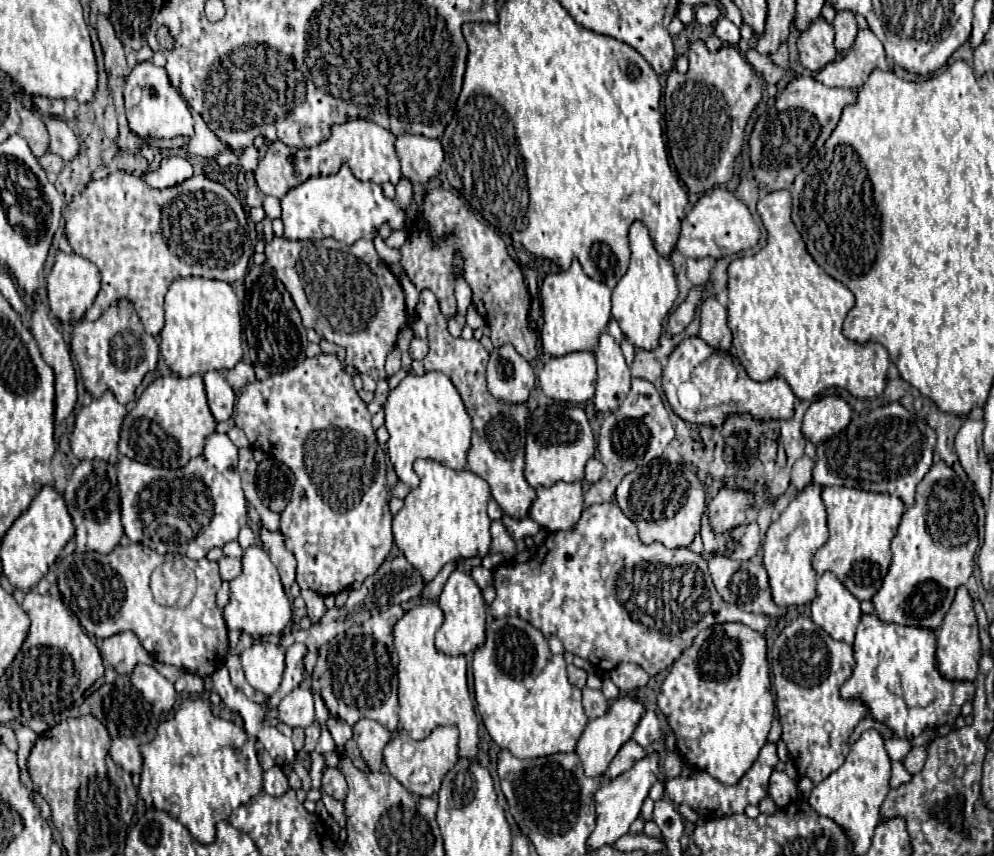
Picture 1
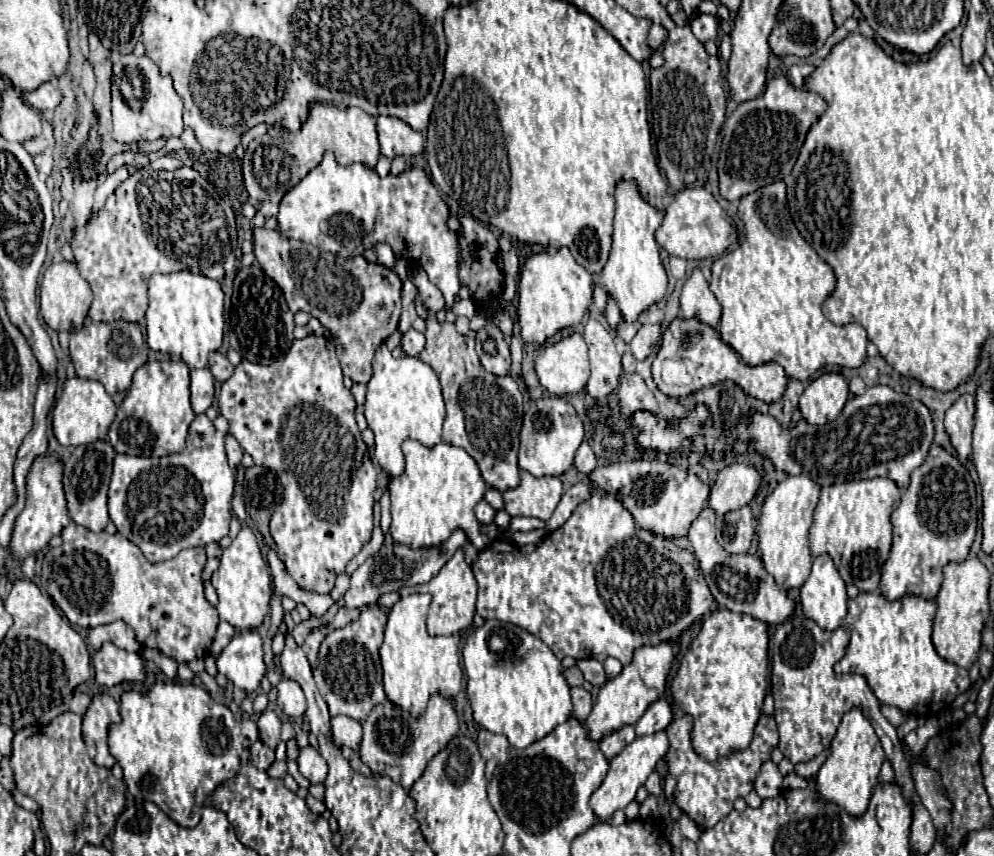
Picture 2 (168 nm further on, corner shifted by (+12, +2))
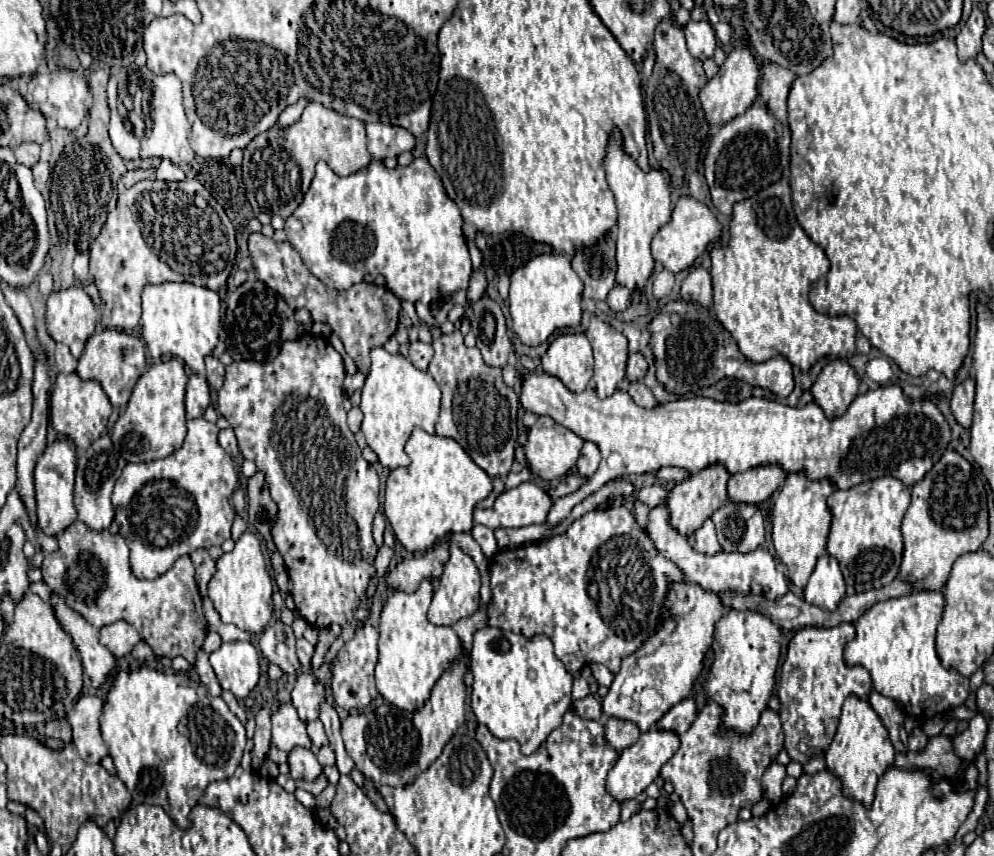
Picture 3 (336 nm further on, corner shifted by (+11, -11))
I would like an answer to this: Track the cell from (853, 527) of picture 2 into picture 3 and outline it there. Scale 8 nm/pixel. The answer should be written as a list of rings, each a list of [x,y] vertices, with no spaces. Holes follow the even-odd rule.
[[[881,477],[847,491],[837,489],[827,503],[833,517],[827,537],[827,553],[839,561],[845,583],[855,587],[857,593],[889,585],[897,577],[903,555],[899,527],[911,503],[911,489],[895,477]]]

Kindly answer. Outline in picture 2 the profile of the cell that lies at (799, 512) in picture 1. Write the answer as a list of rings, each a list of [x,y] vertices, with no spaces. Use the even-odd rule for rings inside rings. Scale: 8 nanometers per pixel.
[[[786,476],[774,492],[766,498],[758,524],[758,548],[762,552],[762,562],[766,570],[784,586],[786,590],[800,588],[812,566],[808,530],[814,520],[814,506],[818,502],[820,486],[808,476]]]

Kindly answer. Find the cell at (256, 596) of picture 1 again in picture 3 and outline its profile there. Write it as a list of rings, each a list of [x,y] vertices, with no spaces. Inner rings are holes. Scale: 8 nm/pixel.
[[[243,533],[241,539],[235,543],[231,553],[223,553],[217,561],[217,573],[209,581],[209,599],[215,605],[215,611],[221,615],[223,623],[231,623],[241,631],[251,635],[261,633],[273,617],[273,579],[269,567],[265,563],[265,555],[261,549],[261,541],[255,533]]]

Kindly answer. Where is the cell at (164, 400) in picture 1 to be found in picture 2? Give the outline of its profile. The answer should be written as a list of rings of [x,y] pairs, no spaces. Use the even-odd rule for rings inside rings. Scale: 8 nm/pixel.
[[[152,360],[140,366],[134,374],[132,388],[120,404],[114,422],[108,430],[108,440],[118,454],[158,458],[184,448],[188,426],[194,418],[190,406],[190,374],[182,360]]]

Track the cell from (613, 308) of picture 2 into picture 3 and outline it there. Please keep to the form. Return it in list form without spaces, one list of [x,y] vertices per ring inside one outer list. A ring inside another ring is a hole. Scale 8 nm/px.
[[[613,287],[613,291],[609,291],[609,295],[607,295],[607,305],[615,313],[625,311],[629,305],[629,291],[625,287]]]

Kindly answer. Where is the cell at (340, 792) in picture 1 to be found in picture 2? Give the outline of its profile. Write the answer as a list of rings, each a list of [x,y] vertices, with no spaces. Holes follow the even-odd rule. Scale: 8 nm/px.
[[[304,746],[298,748],[298,766],[302,776],[306,776],[312,784],[320,784],[324,782],[326,774],[328,774],[328,766],[326,760],[320,756],[320,752],[312,746]]]

